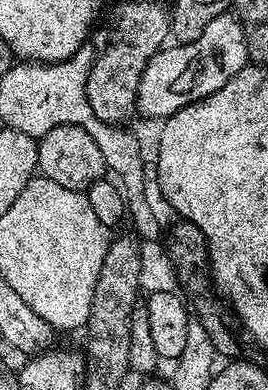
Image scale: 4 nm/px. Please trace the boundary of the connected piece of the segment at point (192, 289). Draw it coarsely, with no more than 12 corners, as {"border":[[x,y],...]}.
{"border":[[177,220],[166,250],[179,288],[221,358],[235,358],[238,322],[212,282],[206,235]]}

